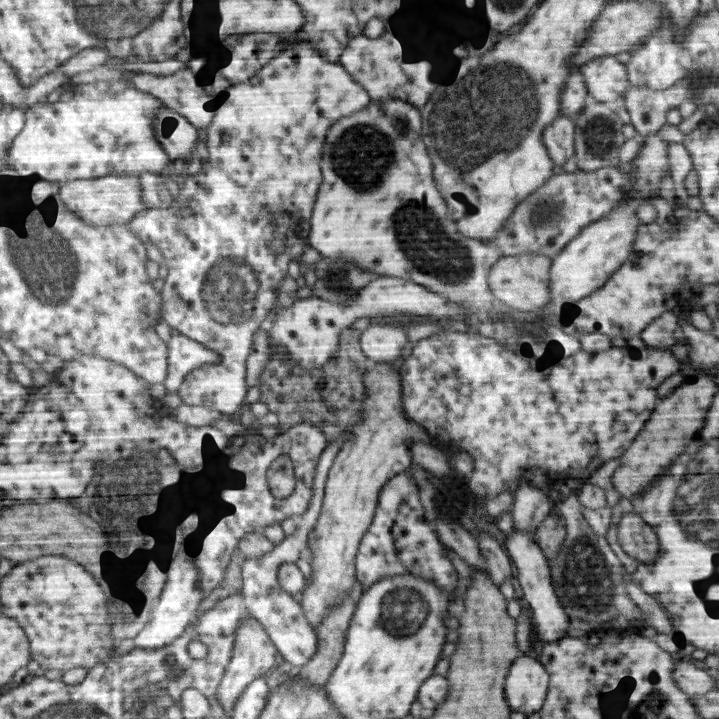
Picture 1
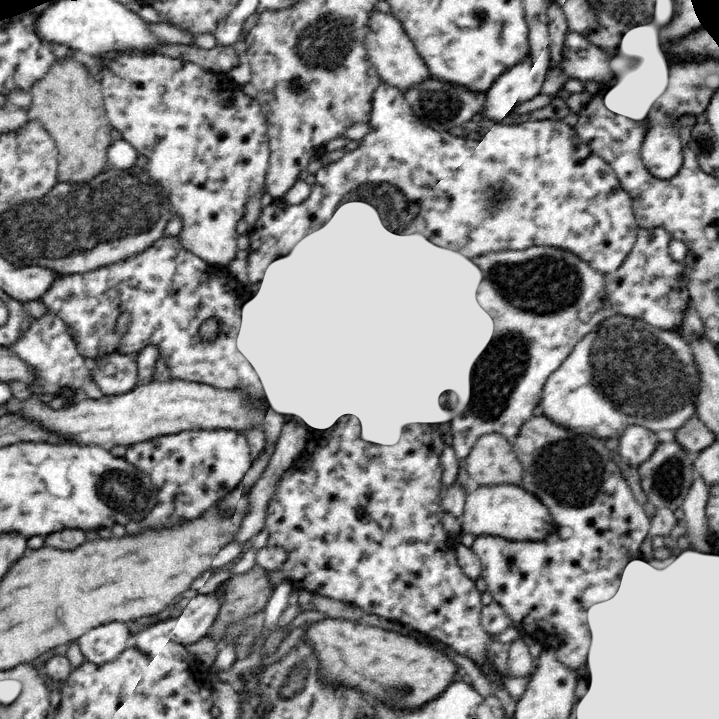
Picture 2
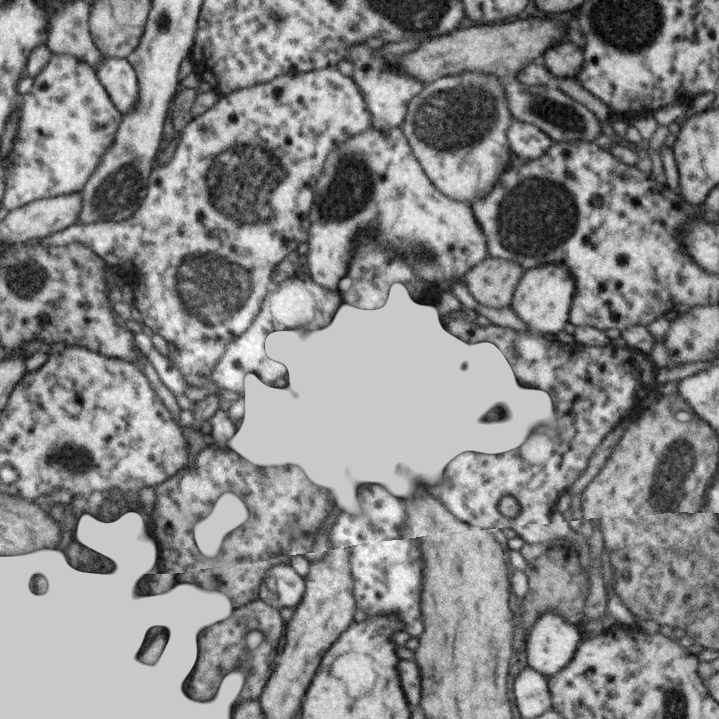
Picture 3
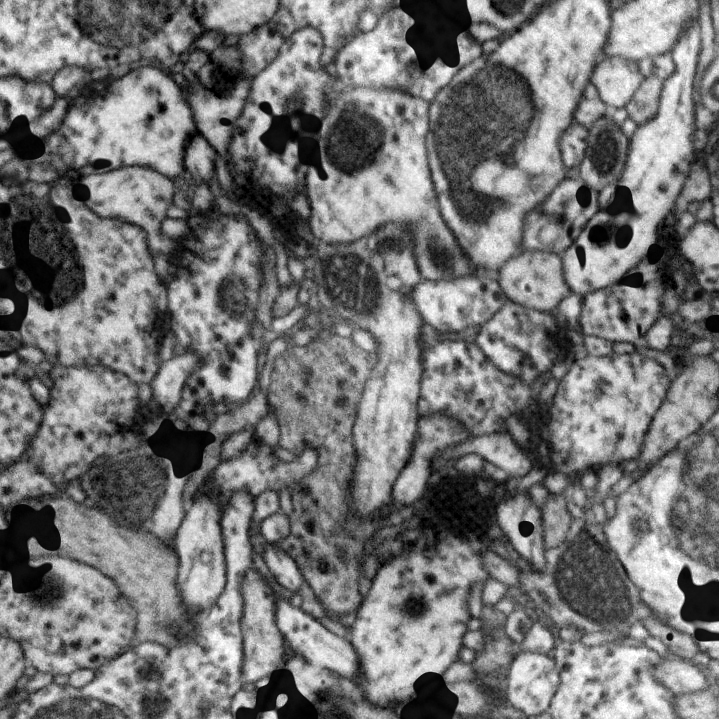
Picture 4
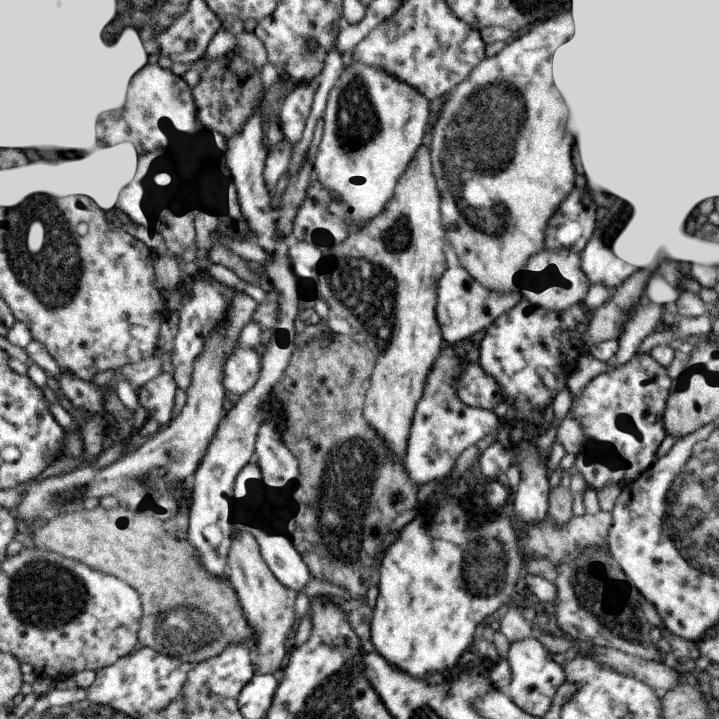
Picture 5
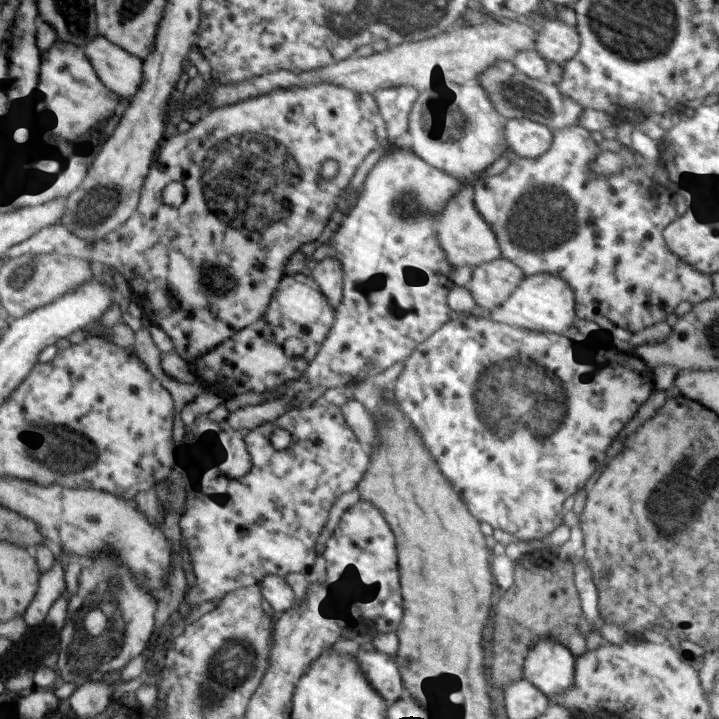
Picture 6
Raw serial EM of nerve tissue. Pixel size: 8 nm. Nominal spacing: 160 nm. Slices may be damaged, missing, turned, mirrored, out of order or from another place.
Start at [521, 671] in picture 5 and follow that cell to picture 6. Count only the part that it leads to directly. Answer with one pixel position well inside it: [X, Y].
[525, 702]

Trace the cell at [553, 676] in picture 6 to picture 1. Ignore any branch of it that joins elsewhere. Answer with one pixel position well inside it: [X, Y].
[534, 572]

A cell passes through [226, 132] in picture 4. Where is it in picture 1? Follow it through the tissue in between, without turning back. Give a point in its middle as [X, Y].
[182, 93]

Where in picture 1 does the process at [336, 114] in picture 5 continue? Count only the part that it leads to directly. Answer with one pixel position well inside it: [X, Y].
[377, 205]

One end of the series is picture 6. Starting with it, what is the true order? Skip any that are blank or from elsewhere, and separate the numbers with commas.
6, 3, 2, 1, 4, 5

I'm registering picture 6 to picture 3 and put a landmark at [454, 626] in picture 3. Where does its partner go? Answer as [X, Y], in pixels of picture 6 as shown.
[446, 627]

